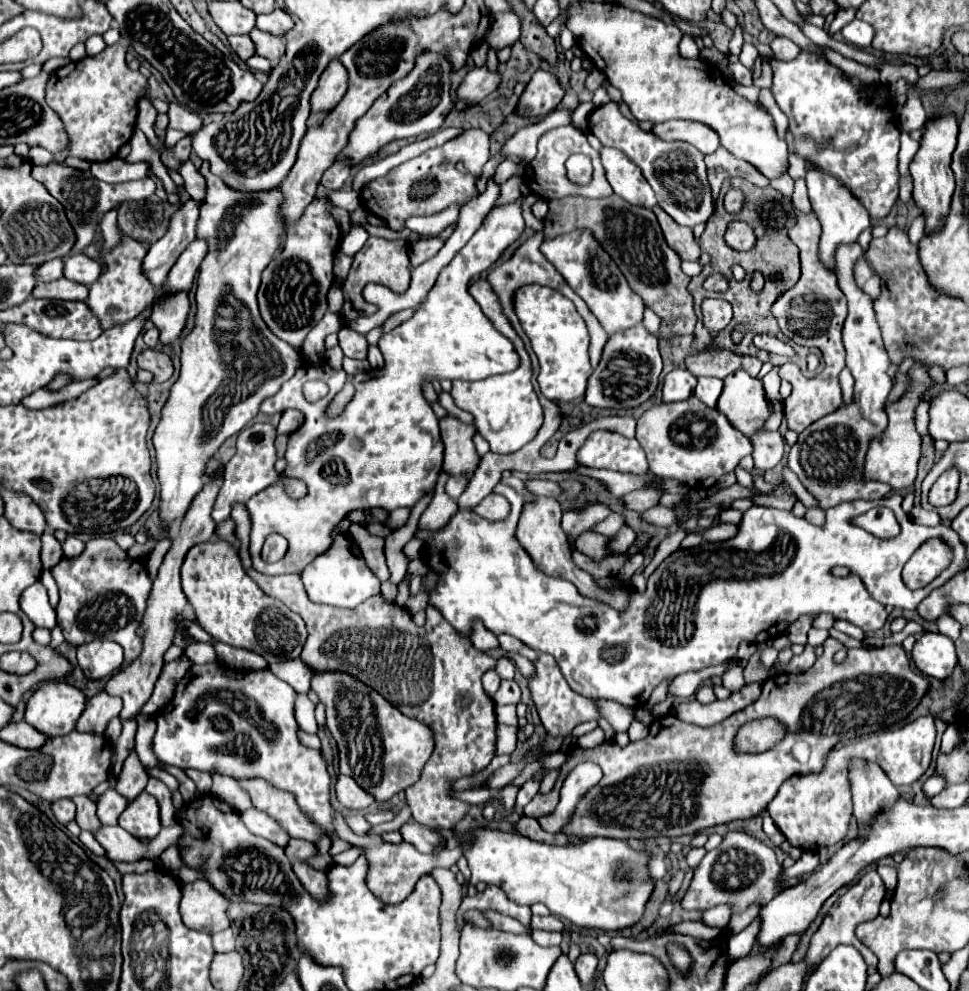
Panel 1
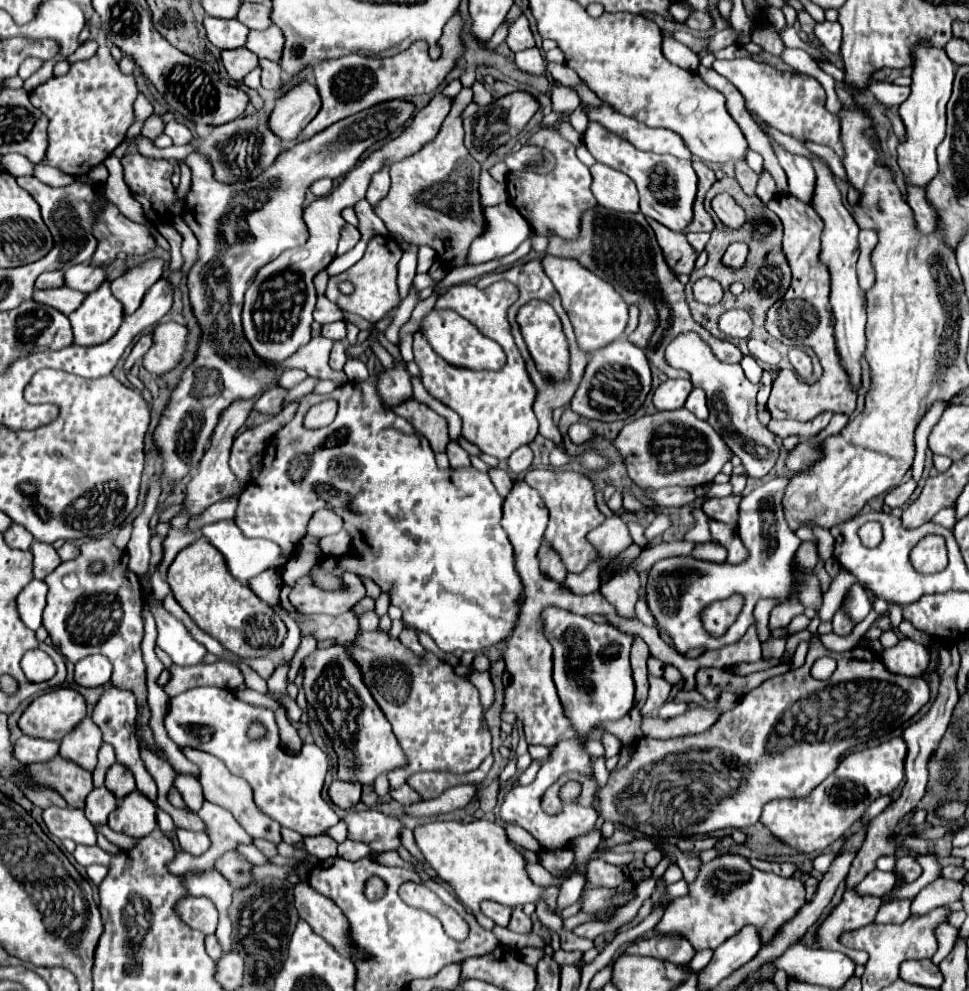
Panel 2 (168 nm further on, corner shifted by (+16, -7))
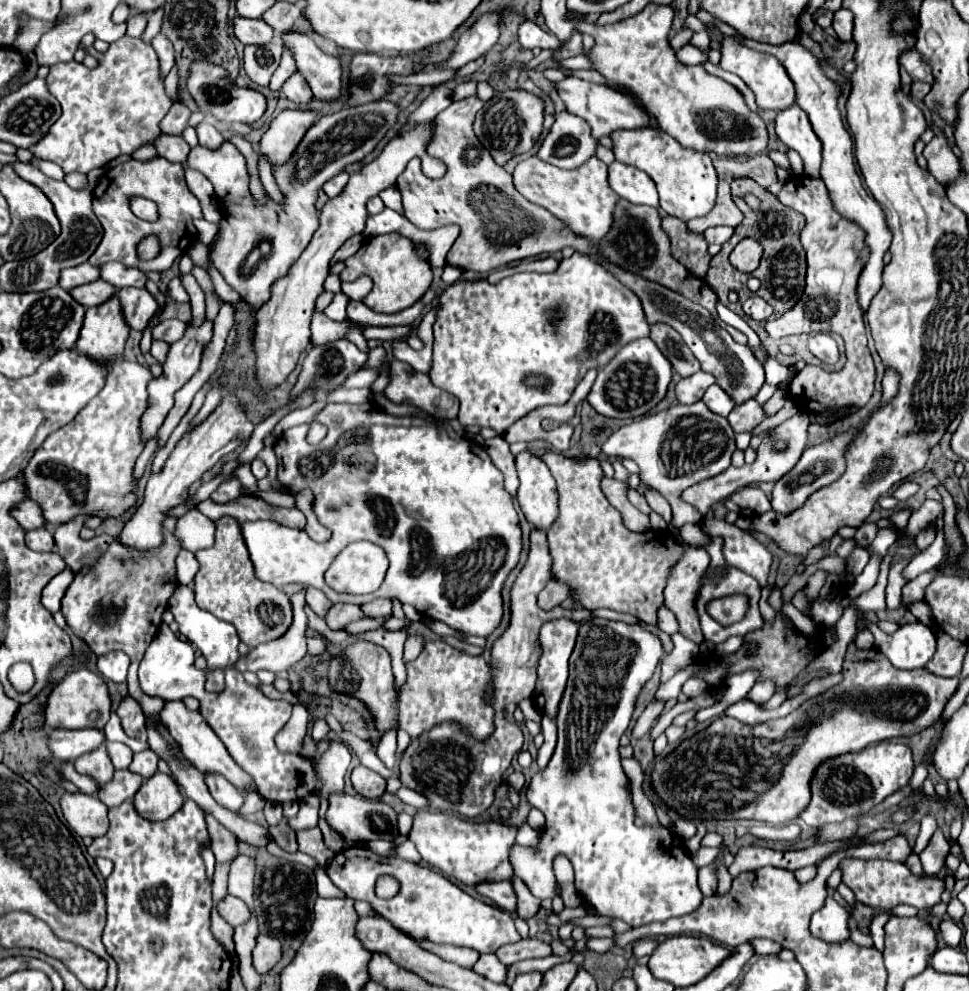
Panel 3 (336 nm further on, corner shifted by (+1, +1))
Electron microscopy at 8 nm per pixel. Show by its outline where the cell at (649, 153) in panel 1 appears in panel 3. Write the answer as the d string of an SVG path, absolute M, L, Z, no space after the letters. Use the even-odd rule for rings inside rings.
M637 128L637 130L615 130L611 134L615 144L615 158L623 164L635 166L649 174L659 192L659 206L683 222L705 216L715 202L717 174L709 154L683 148L675 138L659 128Z

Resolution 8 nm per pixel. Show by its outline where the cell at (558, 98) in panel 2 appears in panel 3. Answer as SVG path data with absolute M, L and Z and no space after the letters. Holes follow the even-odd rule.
M532 156L517 164L513 172L513 182L515 188L519 188L519 192L529 202L547 208L579 236L601 240L611 230L611 216L615 212L619 196L611 190L607 182L607 164L595 156L575 170L561 170L537 156Z

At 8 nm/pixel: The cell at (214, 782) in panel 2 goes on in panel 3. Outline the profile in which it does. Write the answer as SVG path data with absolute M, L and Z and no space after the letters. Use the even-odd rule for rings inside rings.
M167 700L163 710L159 712L161 724L165 724L167 732L173 736L173 740L181 746L181 752L185 754L185 758L189 762L193 762L203 774L205 772L219 772L223 774L231 784L235 784L239 790L245 784L253 784L251 778L235 764L235 760L231 760L231 756L227 756L227 748L223 748L223 742L219 740L219 736L215 736L215 732L211 732L211 726L203 720L203 716L199 712L189 710L183 700Z

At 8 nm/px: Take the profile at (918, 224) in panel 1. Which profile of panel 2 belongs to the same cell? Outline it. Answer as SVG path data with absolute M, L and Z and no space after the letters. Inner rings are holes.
M906 186L906 188L908 188L908 204L910 204L912 212L914 212L916 226L920 228L922 234L930 234L934 230L934 224L932 222L936 222L932 218L936 218L936 216L932 212L930 204L924 198L924 192L926 190L924 188L914 188L914 186Z

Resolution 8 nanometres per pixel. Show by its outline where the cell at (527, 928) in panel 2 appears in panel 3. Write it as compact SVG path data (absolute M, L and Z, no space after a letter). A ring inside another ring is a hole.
M515 878L515 880L511 880L511 884L513 884L515 896L517 896L517 910L515 910L515 914L521 916L521 918L531 918L531 916L535 916L537 910L539 910L541 900L535 898L535 896L529 892L529 888L523 884L523 880Z

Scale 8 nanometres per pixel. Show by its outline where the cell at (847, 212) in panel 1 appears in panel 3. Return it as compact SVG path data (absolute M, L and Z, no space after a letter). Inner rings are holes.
M793 104L791 108L785 108L777 114L775 130L783 144L799 152L799 156L805 162L805 174L809 178L819 178L821 140L815 136L811 122L807 120L807 114L797 104Z

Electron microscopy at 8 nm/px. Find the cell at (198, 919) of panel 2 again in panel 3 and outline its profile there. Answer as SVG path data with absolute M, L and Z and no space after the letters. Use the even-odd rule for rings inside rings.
M231 894L219 904L219 914L233 926L245 924L251 918L251 910L247 908L247 904L241 898L231 896Z

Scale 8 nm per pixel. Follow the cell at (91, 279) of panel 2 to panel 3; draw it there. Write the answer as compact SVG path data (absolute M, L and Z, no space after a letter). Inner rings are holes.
M103 264L101 266L101 278L113 284L115 288L125 288L125 286L135 286L135 288L145 288L147 284L147 274L137 270L137 268L127 268L123 264Z

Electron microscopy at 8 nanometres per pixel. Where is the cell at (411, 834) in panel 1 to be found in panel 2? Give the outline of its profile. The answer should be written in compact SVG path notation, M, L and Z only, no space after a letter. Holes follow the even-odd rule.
M376 810L352 812L344 818L348 824L348 838L370 844L372 850L398 850L402 846L400 832L404 824L398 818L386 816Z

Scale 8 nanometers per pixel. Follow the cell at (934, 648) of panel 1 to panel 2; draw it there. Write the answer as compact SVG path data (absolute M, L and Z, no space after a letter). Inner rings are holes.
M902 638L896 646L886 648L880 658L884 666L894 674L922 676L924 668L928 668L928 646Z

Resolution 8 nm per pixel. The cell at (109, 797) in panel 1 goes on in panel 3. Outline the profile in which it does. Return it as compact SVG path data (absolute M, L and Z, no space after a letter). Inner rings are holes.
M115 770L115 776L109 784L105 784L99 792L99 800L103 804L107 804L109 808L113 806L119 806L121 802L129 800L135 796L135 792L139 790L143 778L135 772L129 772L129 770Z

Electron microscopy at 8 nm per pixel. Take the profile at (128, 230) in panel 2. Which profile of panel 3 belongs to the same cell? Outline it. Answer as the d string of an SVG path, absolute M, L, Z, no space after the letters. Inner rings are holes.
M157 156L151 162L129 160L125 164L109 168L93 190L93 212L103 226L103 240L99 242L99 248L91 254L87 262L93 266L103 266L115 260L125 266L139 268L143 272L167 272L173 266L173 262L183 254L183 250L187 250L197 240L197 230L193 226L193 220L203 218L199 200L189 192L185 184L183 166L173 164L161 156ZM131 196L145 196L153 200L159 206L157 222L139 220L129 208ZM149 234L155 234L159 238L161 254L155 260L143 262L137 258L135 246L139 244L141 238Z

